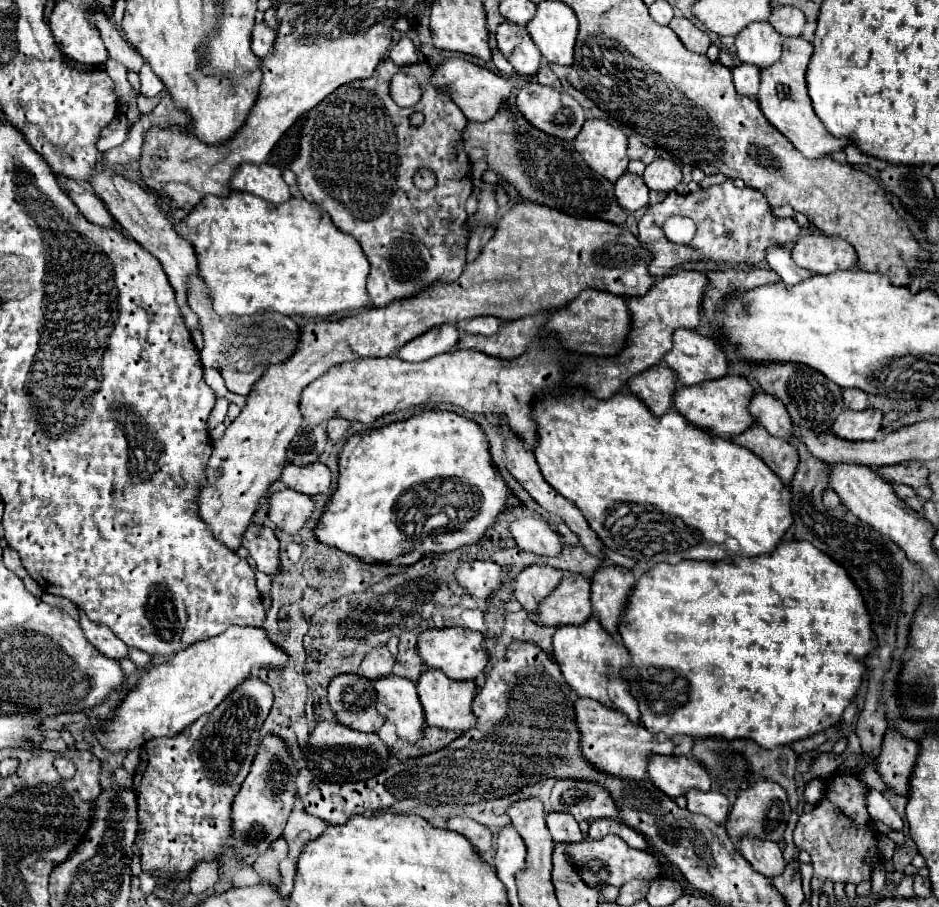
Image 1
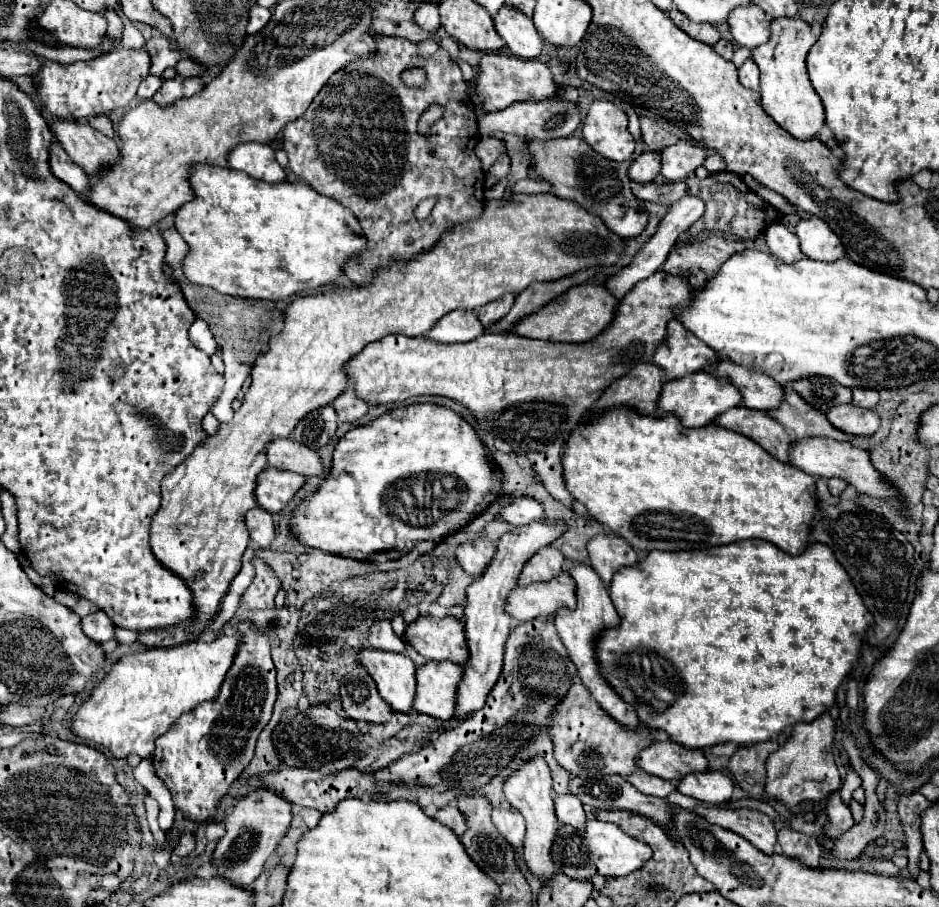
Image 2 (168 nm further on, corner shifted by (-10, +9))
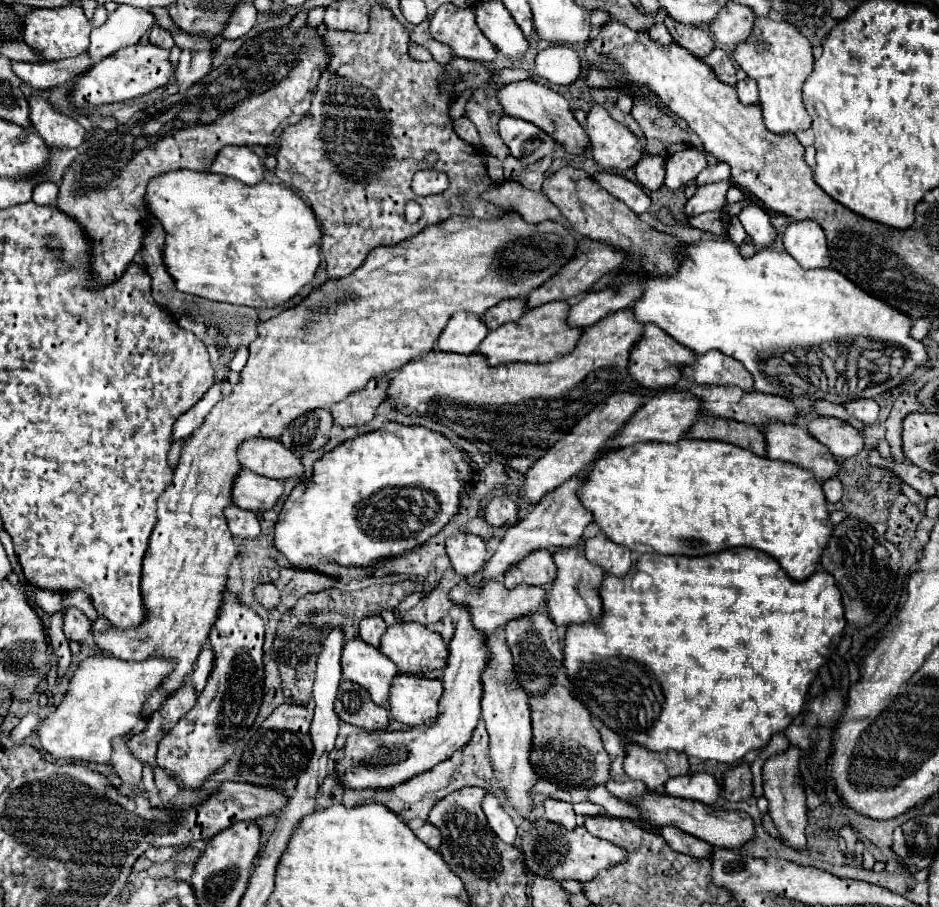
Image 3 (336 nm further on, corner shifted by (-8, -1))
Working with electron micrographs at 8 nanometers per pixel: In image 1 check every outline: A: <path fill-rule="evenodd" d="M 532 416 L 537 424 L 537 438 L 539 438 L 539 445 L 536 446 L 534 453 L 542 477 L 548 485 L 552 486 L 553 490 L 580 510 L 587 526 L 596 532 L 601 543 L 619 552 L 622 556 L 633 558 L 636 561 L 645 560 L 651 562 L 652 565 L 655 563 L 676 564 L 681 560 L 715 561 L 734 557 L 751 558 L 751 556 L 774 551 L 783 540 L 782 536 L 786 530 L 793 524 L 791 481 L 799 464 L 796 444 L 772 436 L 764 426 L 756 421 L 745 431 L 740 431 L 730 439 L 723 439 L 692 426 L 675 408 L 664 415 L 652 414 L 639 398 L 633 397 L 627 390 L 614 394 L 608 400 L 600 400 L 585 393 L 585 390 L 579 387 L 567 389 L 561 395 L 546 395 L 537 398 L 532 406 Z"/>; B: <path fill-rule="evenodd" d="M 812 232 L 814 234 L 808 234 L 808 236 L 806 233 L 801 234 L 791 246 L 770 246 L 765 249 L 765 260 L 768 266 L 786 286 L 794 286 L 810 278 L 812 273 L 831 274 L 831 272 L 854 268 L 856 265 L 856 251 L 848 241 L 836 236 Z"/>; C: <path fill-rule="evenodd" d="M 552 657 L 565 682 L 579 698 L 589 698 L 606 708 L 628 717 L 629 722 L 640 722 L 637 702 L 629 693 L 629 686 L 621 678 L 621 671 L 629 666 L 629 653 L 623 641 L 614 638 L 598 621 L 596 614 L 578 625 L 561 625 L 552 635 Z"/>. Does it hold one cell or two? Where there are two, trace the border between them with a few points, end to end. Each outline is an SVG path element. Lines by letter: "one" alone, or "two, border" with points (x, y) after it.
A: two, border (728, 439), (752, 451), (785, 483), (790, 485)
B: two, border (790, 246), (791, 258), (798, 265), (812, 272)
C: one

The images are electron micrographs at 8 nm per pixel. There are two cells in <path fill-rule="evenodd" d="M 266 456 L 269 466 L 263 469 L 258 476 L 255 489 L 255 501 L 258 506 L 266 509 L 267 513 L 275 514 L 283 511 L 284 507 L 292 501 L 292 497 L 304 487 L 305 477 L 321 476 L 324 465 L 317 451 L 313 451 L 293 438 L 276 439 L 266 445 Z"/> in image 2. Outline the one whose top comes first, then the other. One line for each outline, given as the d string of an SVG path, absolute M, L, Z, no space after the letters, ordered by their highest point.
M293 438L276 439L266 445L266 456L270 467L299 473L305 477L321 476L324 465L317 451L313 451Z
M268 466L258 476L255 501L267 513L280 513L304 487L304 483L306 478L299 473Z

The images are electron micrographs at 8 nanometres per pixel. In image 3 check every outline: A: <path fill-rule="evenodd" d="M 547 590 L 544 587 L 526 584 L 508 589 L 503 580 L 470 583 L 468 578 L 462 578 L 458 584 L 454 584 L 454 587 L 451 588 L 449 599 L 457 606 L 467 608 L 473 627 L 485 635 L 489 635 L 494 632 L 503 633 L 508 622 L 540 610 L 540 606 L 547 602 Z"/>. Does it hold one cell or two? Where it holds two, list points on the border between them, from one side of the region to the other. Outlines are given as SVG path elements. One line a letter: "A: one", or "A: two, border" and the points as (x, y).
A: one

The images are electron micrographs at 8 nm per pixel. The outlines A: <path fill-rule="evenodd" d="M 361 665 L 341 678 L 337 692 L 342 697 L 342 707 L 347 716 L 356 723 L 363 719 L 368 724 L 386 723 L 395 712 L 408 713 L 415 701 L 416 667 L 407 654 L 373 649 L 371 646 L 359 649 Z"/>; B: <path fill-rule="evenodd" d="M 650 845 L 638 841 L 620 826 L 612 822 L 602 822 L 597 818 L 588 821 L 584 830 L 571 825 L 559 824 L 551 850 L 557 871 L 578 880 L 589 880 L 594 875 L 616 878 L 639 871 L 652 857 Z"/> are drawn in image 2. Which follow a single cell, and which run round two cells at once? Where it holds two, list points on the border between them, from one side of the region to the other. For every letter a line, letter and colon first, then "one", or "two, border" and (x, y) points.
A: two, border (361, 664), (374, 681), (379, 695), (394, 712)
B: one

